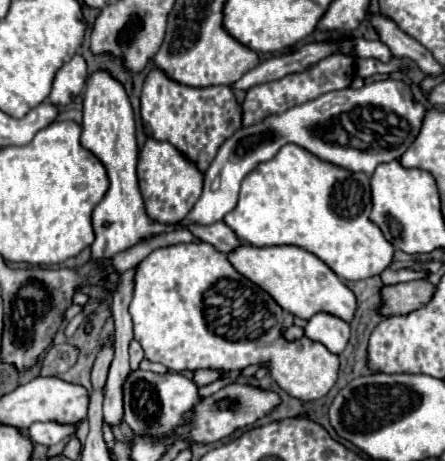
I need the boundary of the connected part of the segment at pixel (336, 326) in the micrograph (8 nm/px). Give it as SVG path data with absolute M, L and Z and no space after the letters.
M320 312L308 320L304 336L324 344L334 354L340 354L350 340L350 326L332 314Z

